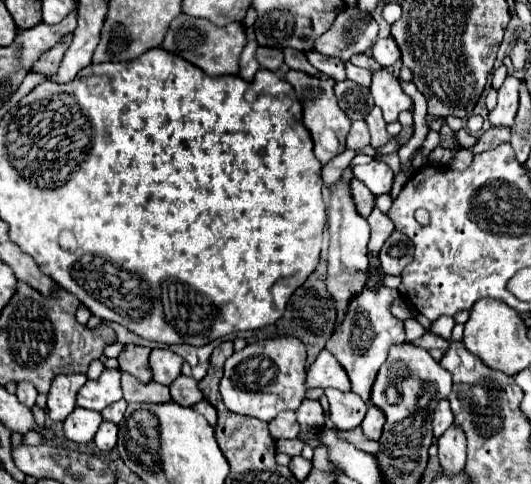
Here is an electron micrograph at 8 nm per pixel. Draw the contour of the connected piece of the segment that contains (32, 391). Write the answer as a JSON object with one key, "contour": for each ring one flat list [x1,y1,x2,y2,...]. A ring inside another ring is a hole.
{"contour":[[21,381,21,383,17,383,17,397,23,405,33,407,35,399,37,399,37,389,29,381]]}

